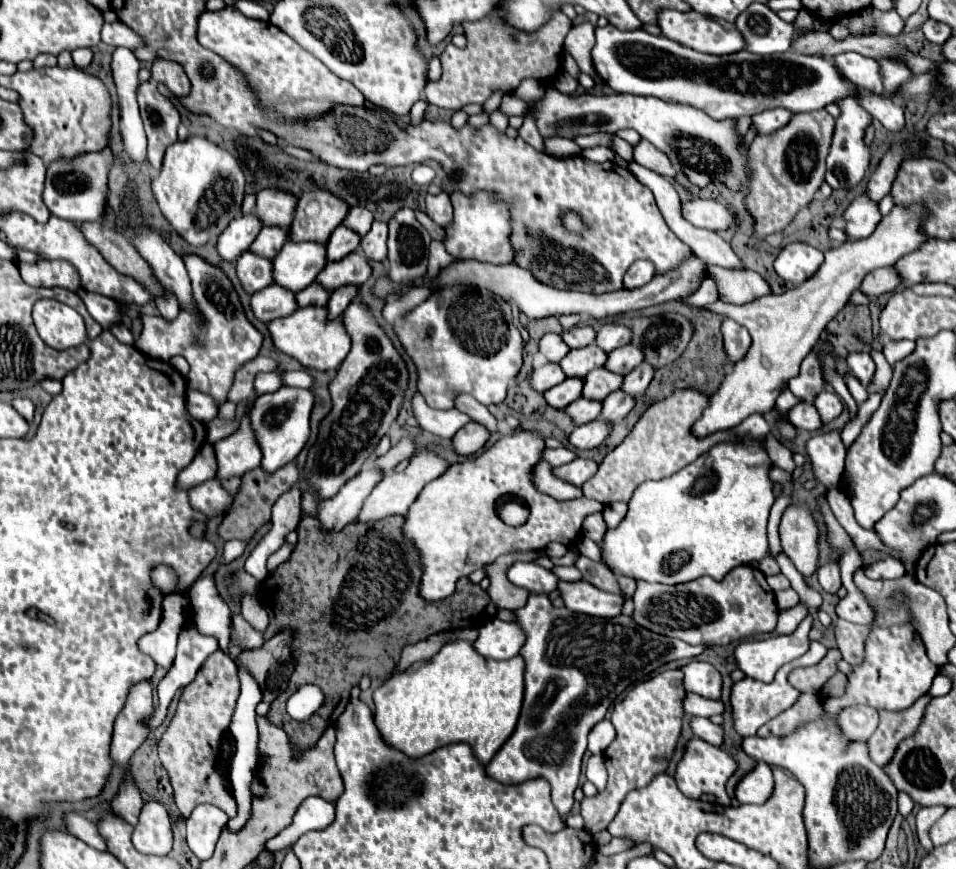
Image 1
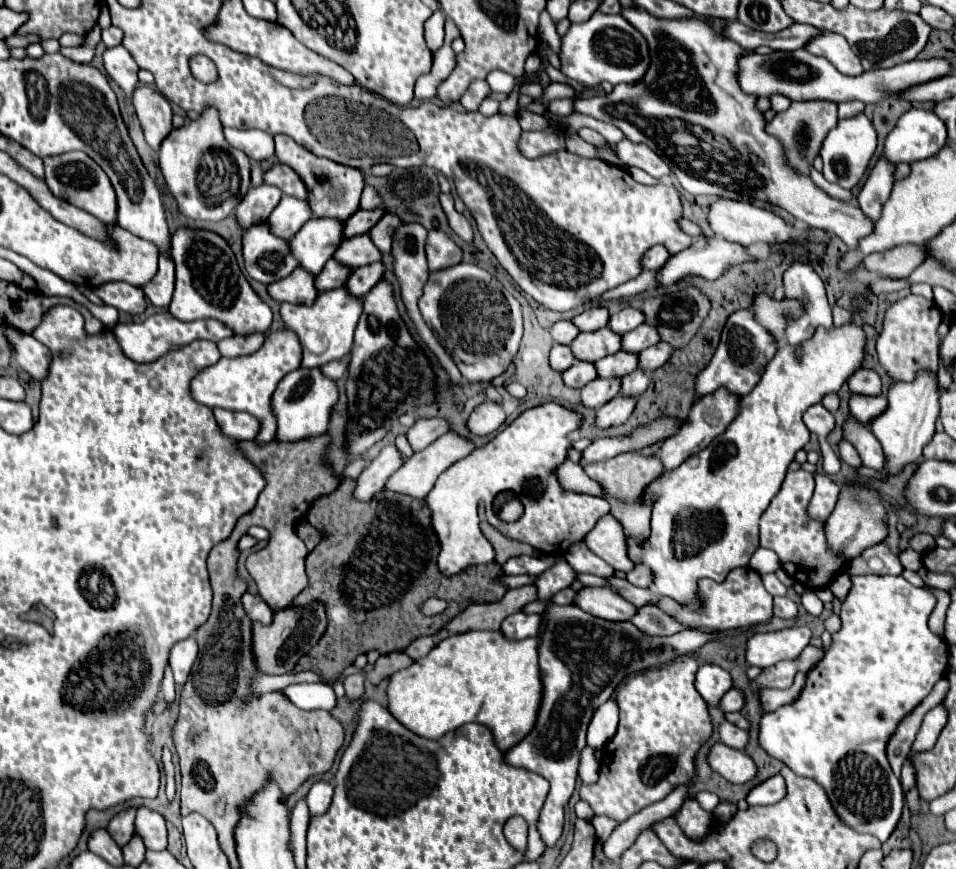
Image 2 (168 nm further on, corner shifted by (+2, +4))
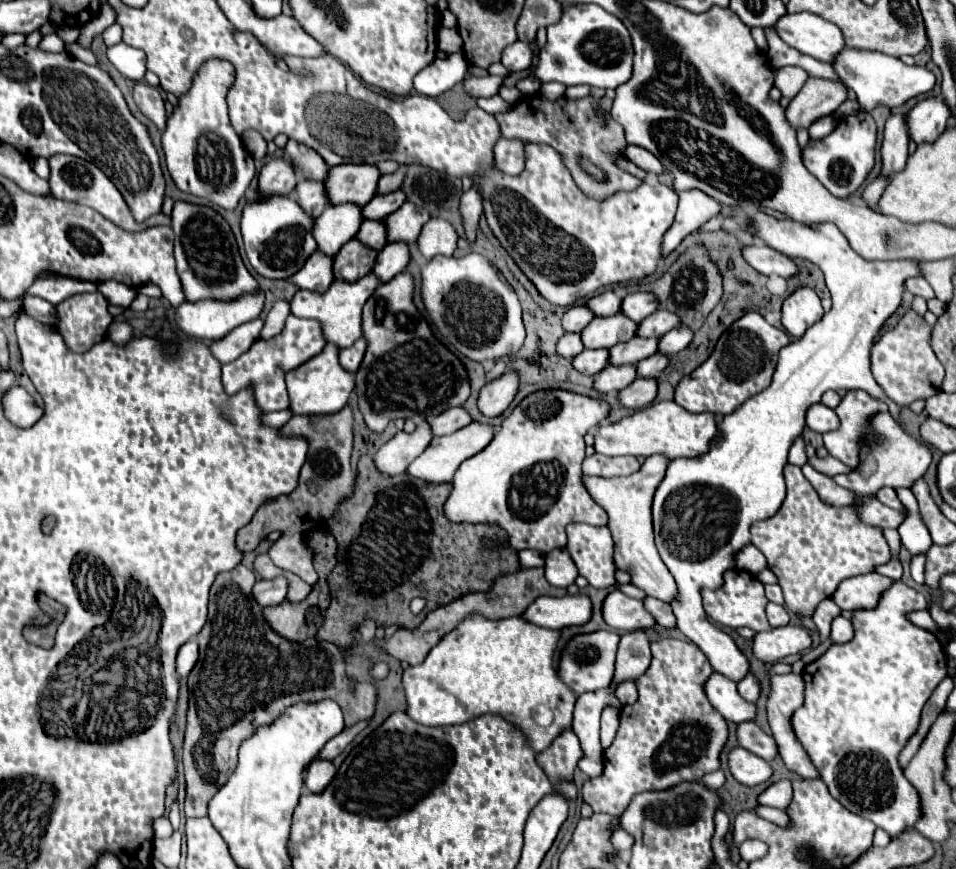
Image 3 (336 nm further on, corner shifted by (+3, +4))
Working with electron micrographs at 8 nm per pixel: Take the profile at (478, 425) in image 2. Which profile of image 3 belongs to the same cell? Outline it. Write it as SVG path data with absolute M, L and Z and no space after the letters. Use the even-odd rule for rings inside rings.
M505 372L501 378L487 382L481 388L481 394L477 400L481 414L485 418L501 416L509 408L509 404L513 402L517 386L519 386L519 380L517 380L515 372Z

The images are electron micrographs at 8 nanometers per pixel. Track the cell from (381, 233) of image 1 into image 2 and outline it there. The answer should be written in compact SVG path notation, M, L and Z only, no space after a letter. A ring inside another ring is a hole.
M384 214L382 220L380 220L380 222L372 228L372 232L370 232L372 242L374 242L384 254L388 254L390 248L392 248L392 236L394 236L398 224L400 224L400 218L398 218L396 214Z

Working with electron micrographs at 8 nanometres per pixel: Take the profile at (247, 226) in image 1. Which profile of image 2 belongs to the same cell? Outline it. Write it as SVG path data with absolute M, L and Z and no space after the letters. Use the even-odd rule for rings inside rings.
M260 184L260 186L250 188L248 196L244 196L240 206L236 208L238 224L246 230L252 224L264 222L272 214L272 210L280 202L280 198L282 198L282 190L276 186Z

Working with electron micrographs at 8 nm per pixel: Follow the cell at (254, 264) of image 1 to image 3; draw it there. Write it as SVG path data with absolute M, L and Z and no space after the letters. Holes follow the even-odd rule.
M271 196L251 200L245 206L241 218L241 234L249 264L263 278L273 280L291 278L305 264L305 260L317 250L317 244L311 236L311 226L313 220L299 208L299 204L293 198Z

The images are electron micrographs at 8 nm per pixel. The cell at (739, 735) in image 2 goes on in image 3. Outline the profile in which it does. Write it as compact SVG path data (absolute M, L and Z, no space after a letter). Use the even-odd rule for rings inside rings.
M743 722L737 726L737 742L739 742L739 746L747 748L749 752L761 756L767 762L773 760L773 756L777 754L777 746L775 746L773 736L763 732L753 722Z

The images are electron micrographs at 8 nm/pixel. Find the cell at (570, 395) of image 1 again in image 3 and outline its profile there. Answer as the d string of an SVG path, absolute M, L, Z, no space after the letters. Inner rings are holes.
M583 350L573 358L573 368L585 376L595 376L607 366L609 350Z

